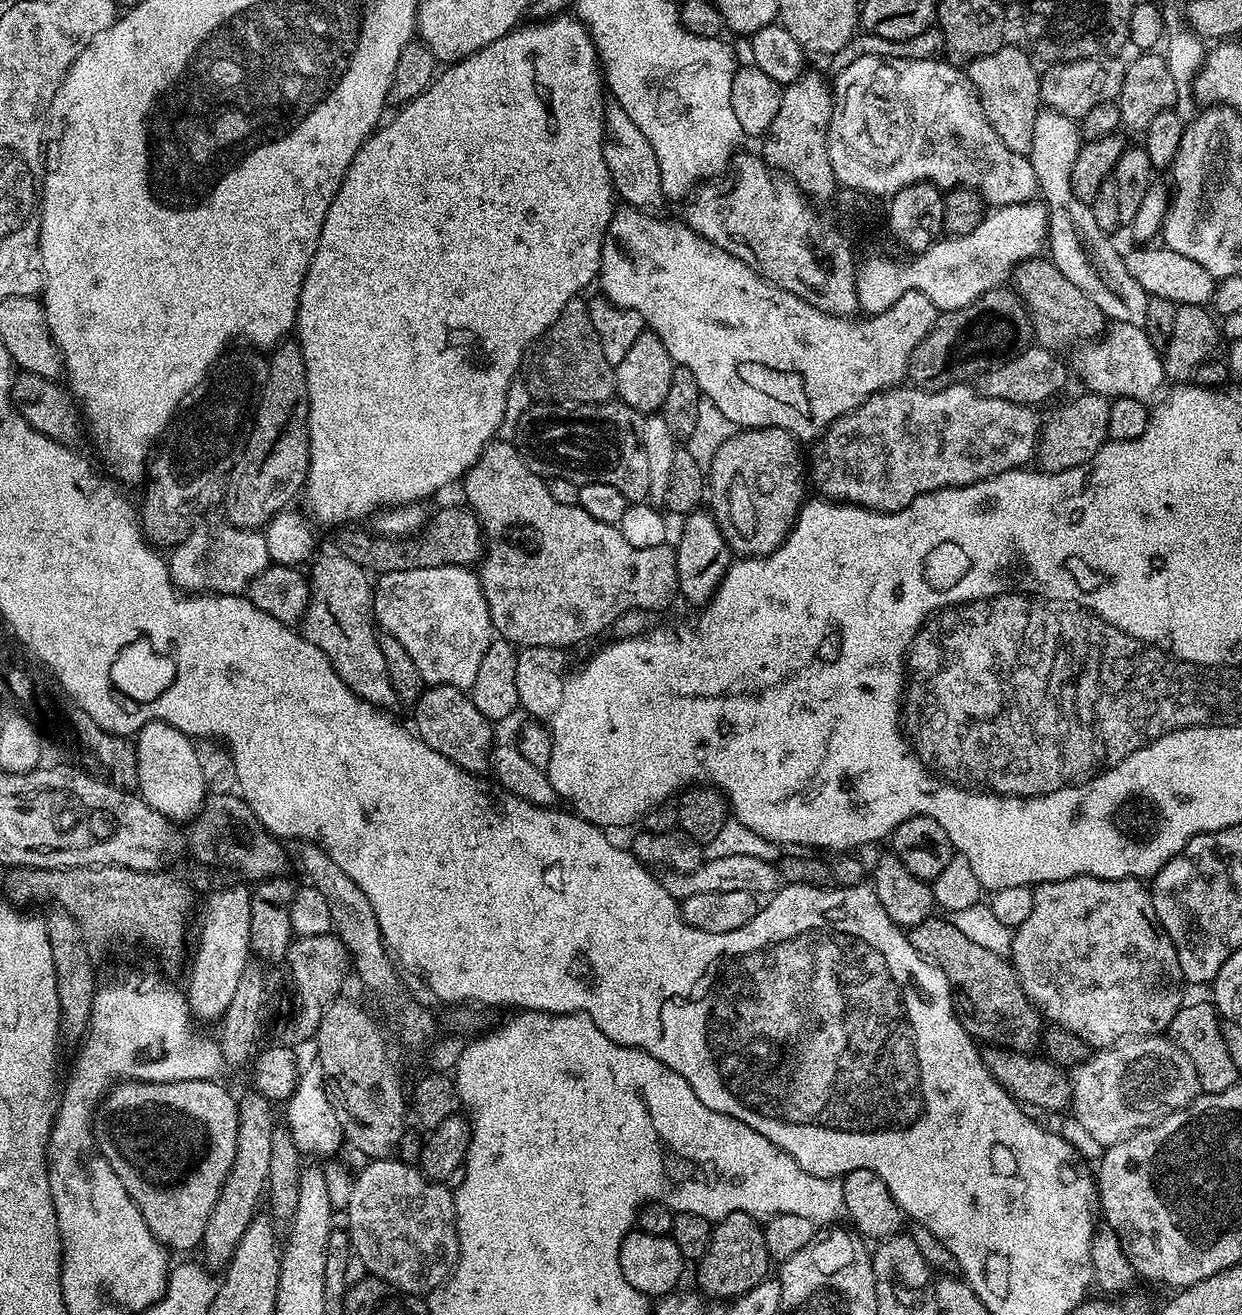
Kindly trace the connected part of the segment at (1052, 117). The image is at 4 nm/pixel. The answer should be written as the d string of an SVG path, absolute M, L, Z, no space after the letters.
M1041 109L1038 118L1035 119L1034 137L1031 150L1028 154L1031 166L1034 168L1037 187L1039 188L1043 203L1048 211L1048 252L1051 253L1052 263L1058 266L1067 279L1078 286L1083 293L1090 297L1104 316L1115 323L1138 325L1143 327L1148 318L1148 303L1150 297L1141 283L1129 272L1124 262L1122 252L1118 252L1113 237L1098 226L1095 221L1091 205L1074 194L1072 188L1072 170L1074 161L1078 156L1078 150L1082 143L1082 135L1076 126L1077 121L1061 112L1052 109Z

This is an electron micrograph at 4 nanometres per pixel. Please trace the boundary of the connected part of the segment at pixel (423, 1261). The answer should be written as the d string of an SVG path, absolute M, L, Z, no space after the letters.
M399 1158L369 1159L360 1169L360 1177L348 1192L346 1231L351 1251L360 1255L361 1262L372 1271L369 1273L375 1279L393 1284L399 1292L419 1297L435 1292L455 1273L456 1261L460 1258L453 1189L429 1180L417 1165L407 1164Z

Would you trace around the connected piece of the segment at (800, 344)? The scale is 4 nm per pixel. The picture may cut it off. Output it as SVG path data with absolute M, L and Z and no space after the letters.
M620 206L615 209L612 213L612 220L608 224L608 233L604 235L604 245L602 246L602 254L600 255L600 274L598 277L598 285L600 284L599 291L602 293L603 297L608 299L610 303L622 307L622 308L632 308L641 315L644 320L645 325L654 333L658 334L658 338L664 346L666 346L666 354L670 354L673 365L680 365L686 367L694 374L695 381L698 382L701 393L710 398L710 402L714 402L714 406L718 406L718 410L722 410L722 414L726 414L726 418L730 418L730 422L734 422L737 429L743 430L745 428L781 428L786 430L791 436L795 436L797 440L801 442L812 442L815 441L816 437L823 434L830 425L838 418L842 418L850 410L854 410L862 402L866 402L866 398L870 398L875 392L885 392L887 388L894 388L905 383L906 377L909 375L909 364L911 362L911 356L915 352L915 348L922 343L925 336L931 329L935 326L936 318L938 315L938 309L936 308L934 302L927 300L925 298L918 298L917 293L908 292L902 295L900 301L895 302L894 306L890 306L889 309L882 311L876 315L865 315L861 318L849 318L846 316L831 316L826 314L822 310L818 310L814 306L810 306L802 298L798 298L794 294L790 294L786 290L782 290L778 286L774 286L768 280L763 280L760 275L758 275L754 270L750 270L750 266L746 266L746 262L742 262L734 254L730 254L726 250L722 250L718 246L714 246L714 242L710 242L704 236L699 236L696 231L688 227L687 223L681 222L679 219L668 221L659 220L656 216L651 216L653 213L651 211L645 210L641 207L631 207L631 206Z

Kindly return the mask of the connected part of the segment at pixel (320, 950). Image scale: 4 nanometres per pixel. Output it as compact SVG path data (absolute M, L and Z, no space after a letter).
M329 932L293 939L284 962L285 965L288 964L297 1002L294 1016L283 1028L279 1041L283 1047L299 1048L298 1046L315 1039L325 1010L341 995L340 990L347 974L350 974L351 956L339 936Z

